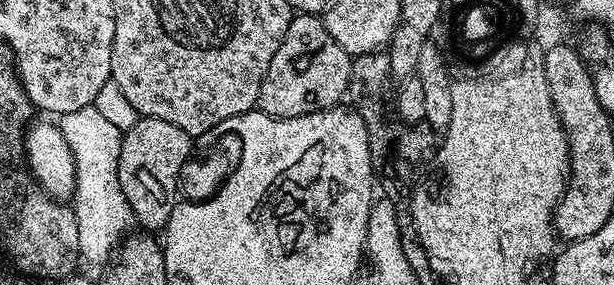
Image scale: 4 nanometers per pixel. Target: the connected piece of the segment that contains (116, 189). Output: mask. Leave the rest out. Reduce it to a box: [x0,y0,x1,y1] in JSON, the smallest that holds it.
[60,105,136,264]

